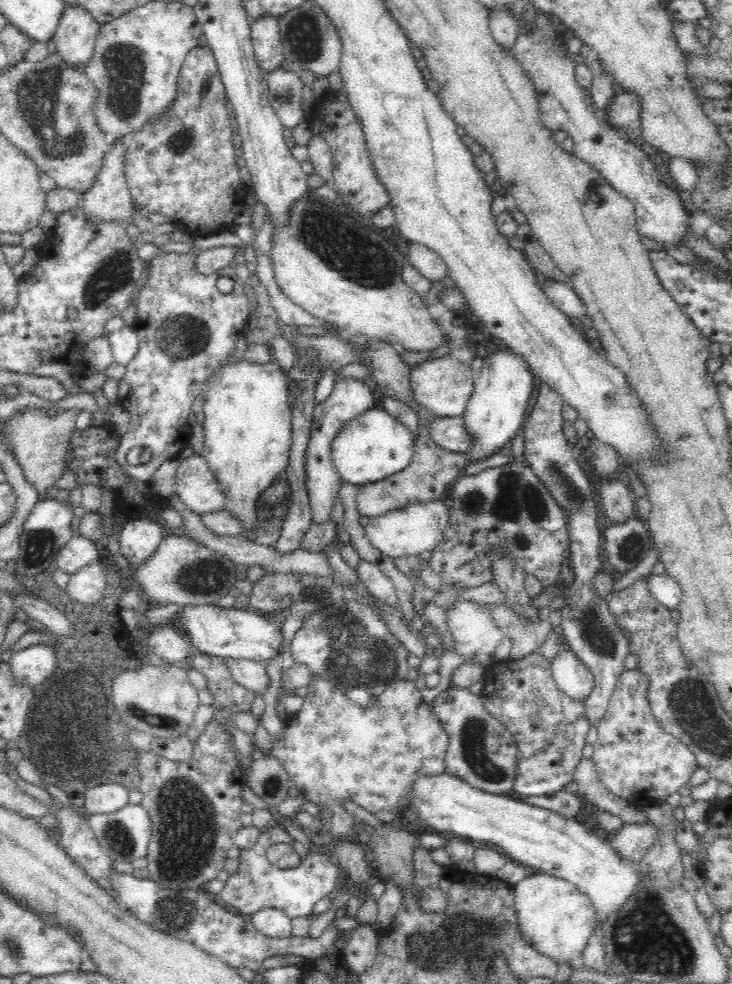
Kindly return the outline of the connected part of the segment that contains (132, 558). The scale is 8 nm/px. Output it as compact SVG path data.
M130 519L120 531L121 553L133 566L148 560L159 547L162 525L156 520Z

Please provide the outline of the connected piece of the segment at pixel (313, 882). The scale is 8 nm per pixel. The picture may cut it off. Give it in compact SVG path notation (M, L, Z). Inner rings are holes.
M279 821L263 830L252 848L241 850L237 858L240 863L238 870L228 876L223 889L212 896L213 901L245 917L268 907L282 911L291 920L311 916L316 902L337 889L339 868L330 850L324 850L321 854L310 852L295 868L281 870L273 866L267 858L268 850L273 845L293 845L294 842L295 840L289 836L286 828Z

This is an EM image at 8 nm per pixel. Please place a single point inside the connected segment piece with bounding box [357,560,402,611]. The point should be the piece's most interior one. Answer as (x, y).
(375, 581)

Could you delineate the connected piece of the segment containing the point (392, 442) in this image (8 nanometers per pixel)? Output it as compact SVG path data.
M373 407L343 424L332 442L332 461L343 482L371 483L404 470L414 458L416 439L395 416Z

